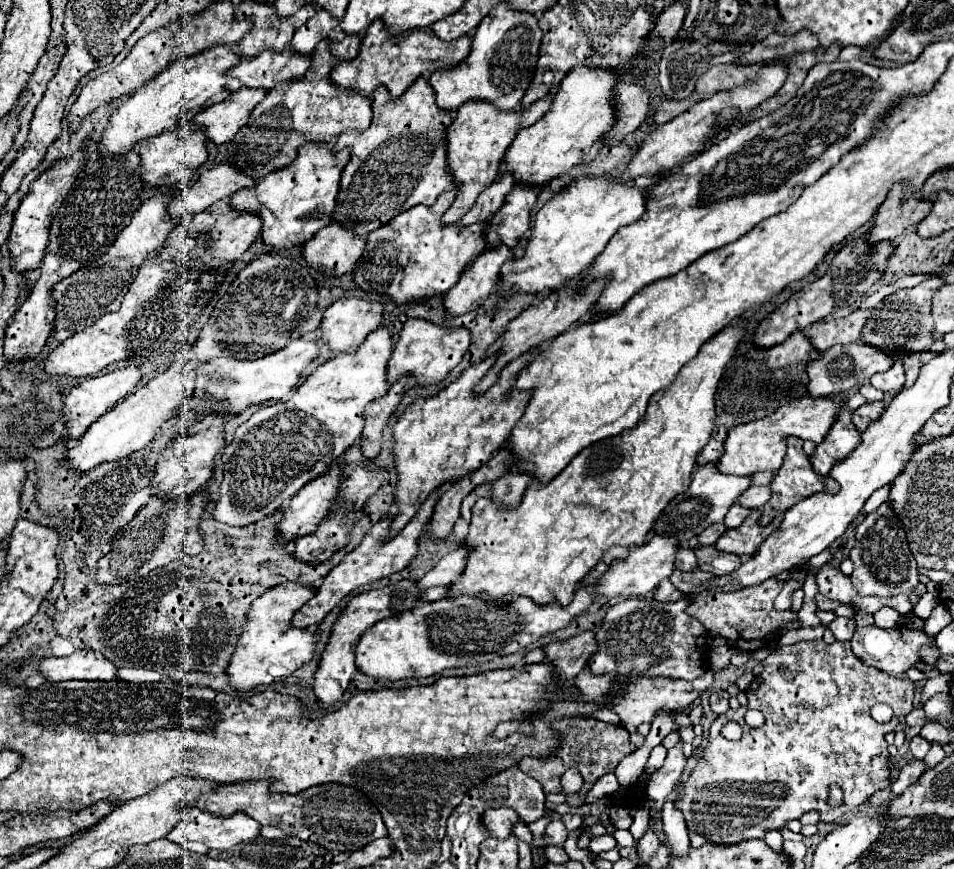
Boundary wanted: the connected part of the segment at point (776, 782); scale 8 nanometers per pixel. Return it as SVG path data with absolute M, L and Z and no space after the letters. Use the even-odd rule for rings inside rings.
M811 640L811 642L797 642L797 644L791 644L791 646L779 646L779 648L773 650L761 664L763 664L763 672L755 678L753 688L747 688L747 692L745 692L749 702L747 702L745 706L739 706L737 710L729 710L725 716L717 716L715 722L711 724L709 744L707 744L707 748L703 750L703 754L701 754L697 766L695 766L695 770L691 772L689 780L683 784L683 796L675 802L675 806L677 806L677 808L683 812L683 816L685 816L687 828L693 830L693 832L697 832L697 834L701 834L701 836L705 836L705 838L711 840L711 842L717 842L717 844L737 844L737 842L749 840L749 838L765 838L767 832L771 832L771 830L781 830L789 820L801 818L805 812L811 812L811 810L819 812L819 820L821 820L821 822L837 822L843 814L847 814L847 812L855 810L857 806L861 806L863 802L867 802L875 792L885 790L887 786L891 786L893 778L889 778L889 776L891 776L889 752L887 752L887 742L885 742L883 736L885 736L887 732L895 730L895 726L899 724L899 722L897 722L897 716L899 716L899 714L909 714L909 712L913 710L915 684L913 684L911 680L907 680L907 678L895 678L895 676L891 676L891 674L887 674L887 672L881 672L881 670L875 670L875 668L865 666L863 662L859 662L859 658L853 656L849 642L825 644L823 640ZM877 702L885 702L885 704L889 704L889 706L893 708L893 716L895 716L895 718L893 718L889 724L879 724L879 722L875 722L875 720L871 718L869 710L871 710L871 706L875 706ZM751 708L757 708L757 710L763 712L765 724L763 724L761 728L749 728L749 726L745 724L743 714L745 714L747 710L751 710ZM729 720L741 724L741 728L743 728L743 736L741 736L739 742L725 740L723 734L721 734L721 726L723 726L725 722L729 722ZM833 782L843 790L843 802L841 802L839 808L831 808L831 806L829 806L829 788L831 788Z

